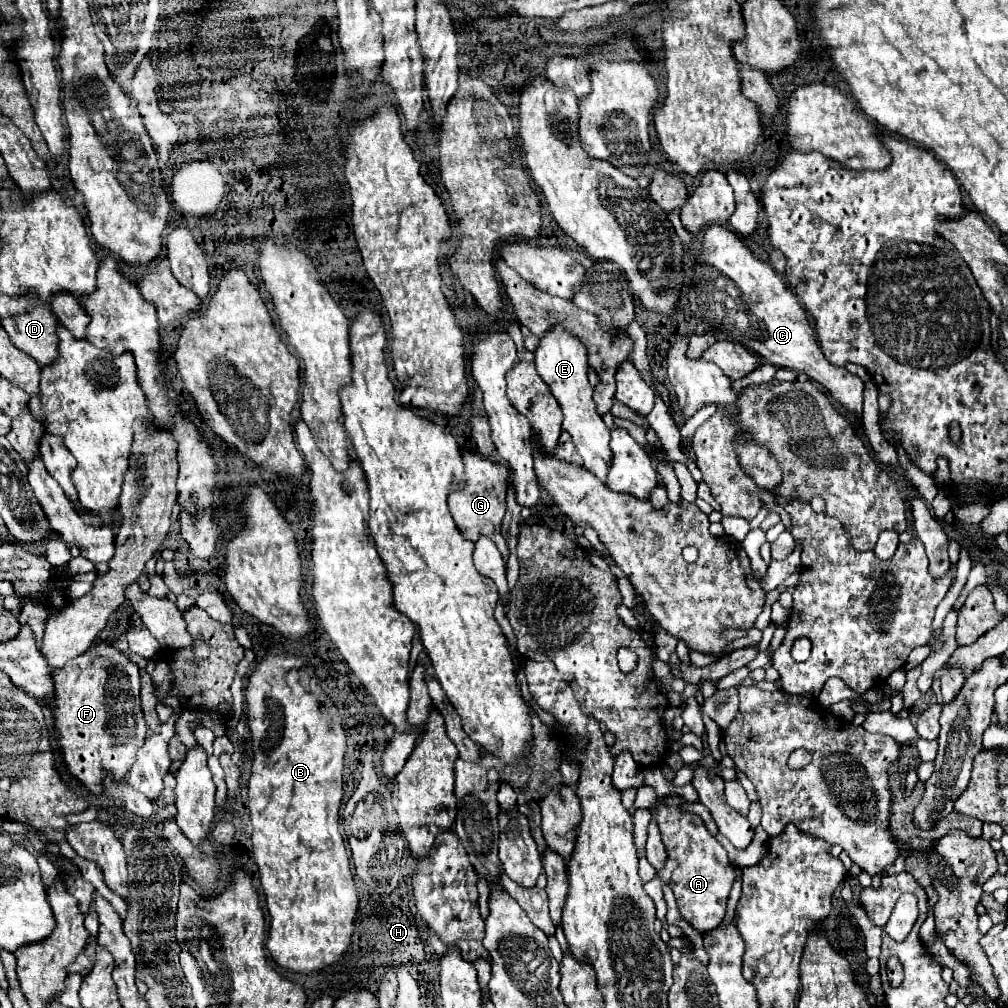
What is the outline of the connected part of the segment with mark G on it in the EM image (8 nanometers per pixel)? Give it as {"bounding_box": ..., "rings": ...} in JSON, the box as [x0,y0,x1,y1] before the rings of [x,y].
{"bounding_box":[448,448,512,560],"rings":[[[470,448],[462,450],[462,460],[464,460],[466,486],[464,486],[464,490],[456,490],[456,492],[452,492],[452,496],[448,496],[448,508],[456,520],[456,526],[468,540],[476,542],[480,534],[488,536],[498,546],[498,550],[502,552],[502,556],[506,560],[508,558],[506,540],[502,536],[492,536],[492,534],[500,532],[500,524],[502,524],[502,518],[506,512],[504,498],[506,498],[506,484],[512,480],[510,470],[504,464],[494,462],[492,458],[484,458],[480,452],[470,450]]]}

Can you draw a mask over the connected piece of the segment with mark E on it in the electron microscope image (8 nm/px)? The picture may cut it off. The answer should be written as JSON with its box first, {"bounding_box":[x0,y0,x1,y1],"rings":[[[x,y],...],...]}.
{"bounding_box":[534,324,612,480],"rings":[[[552,324],[552,328],[544,336],[540,336],[540,344],[534,352],[534,362],[536,362],[538,374],[548,384],[552,396],[558,400],[562,408],[562,414],[564,414],[562,428],[570,432],[574,446],[584,460],[584,468],[588,468],[600,480],[604,480],[606,470],[612,460],[612,452],[608,446],[610,430],[604,426],[602,418],[596,414],[596,404],[592,400],[594,388],[590,386],[588,376],[586,376],[588,374],[588,354],[586,354],[584,344],[580,344],[578,336],[572,336],[572,332],[568,332],[562,324]]]}

